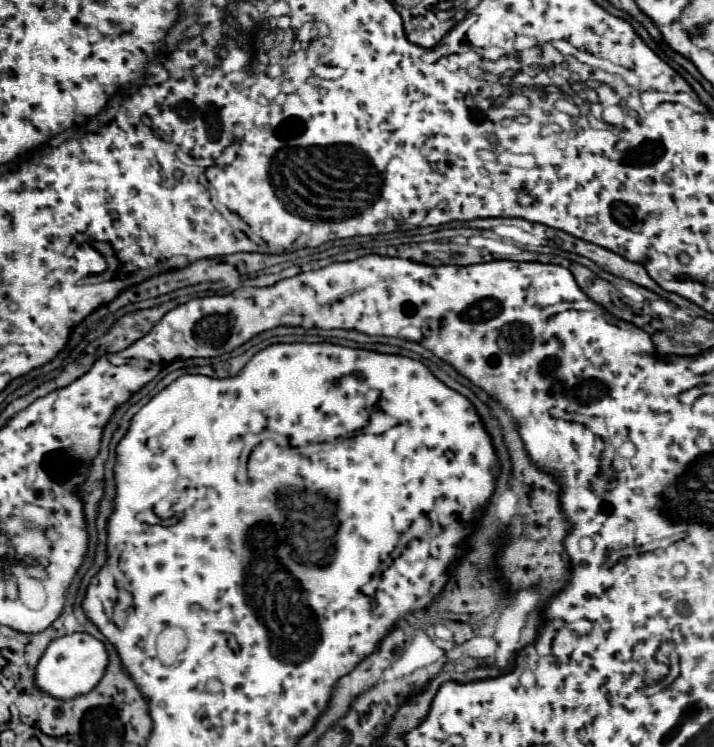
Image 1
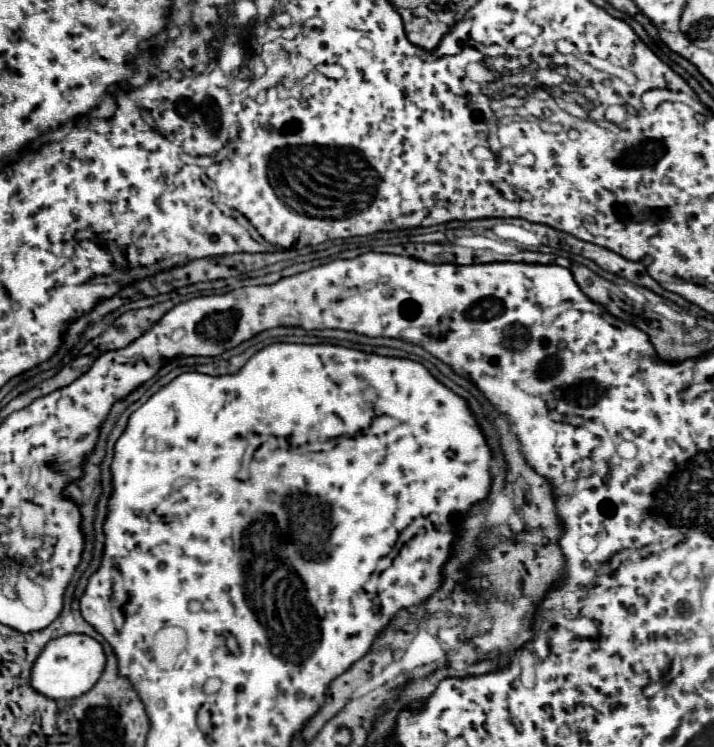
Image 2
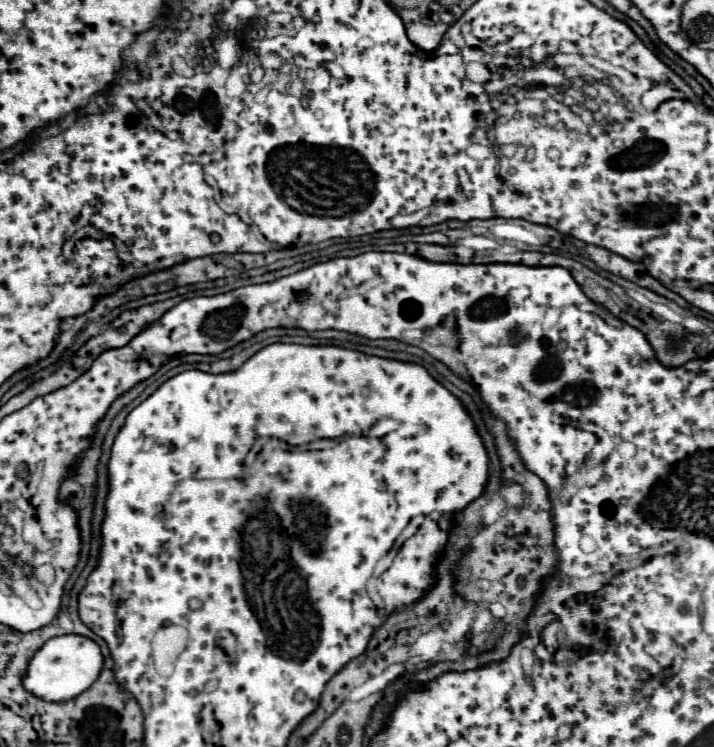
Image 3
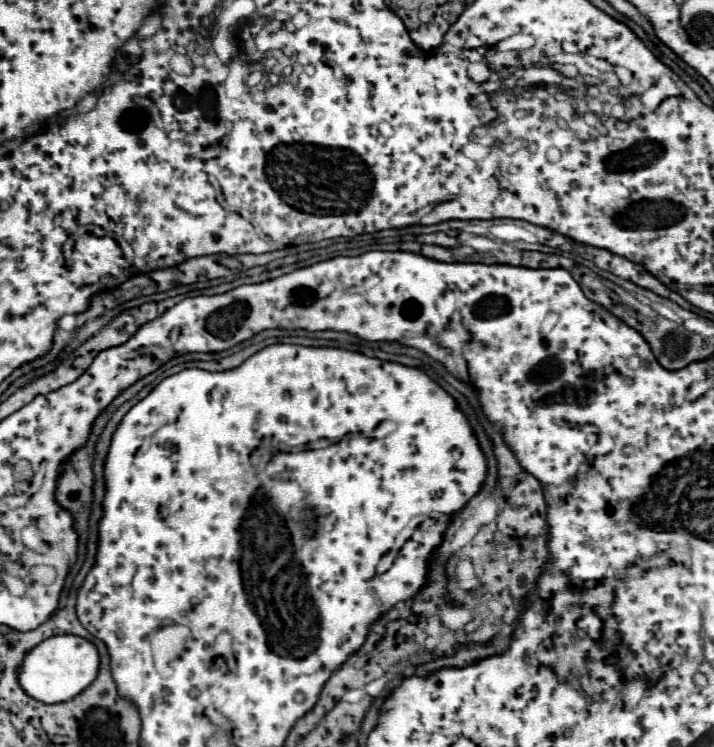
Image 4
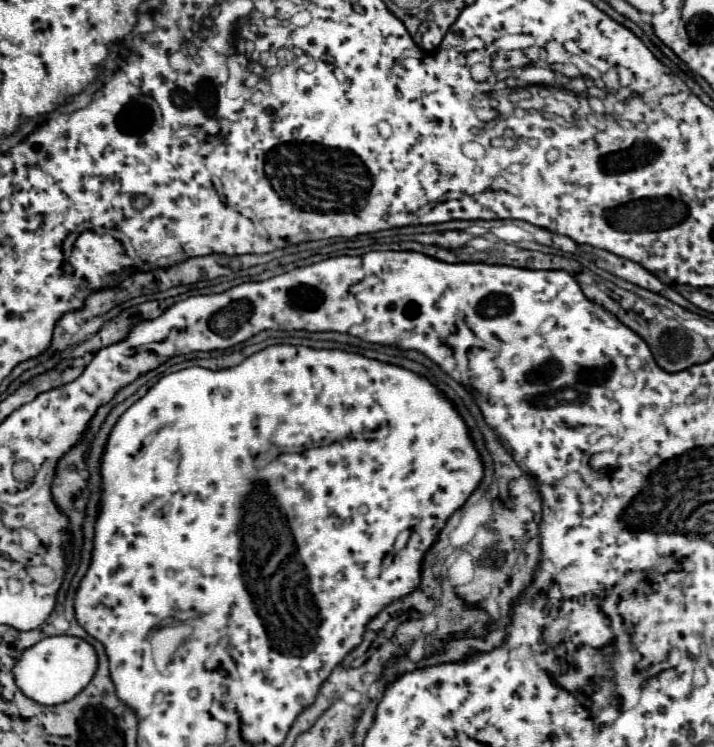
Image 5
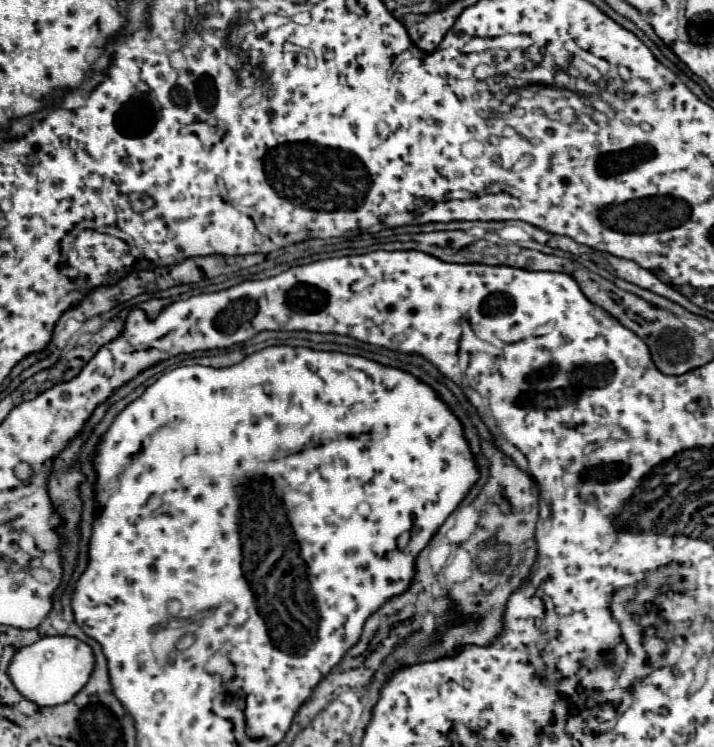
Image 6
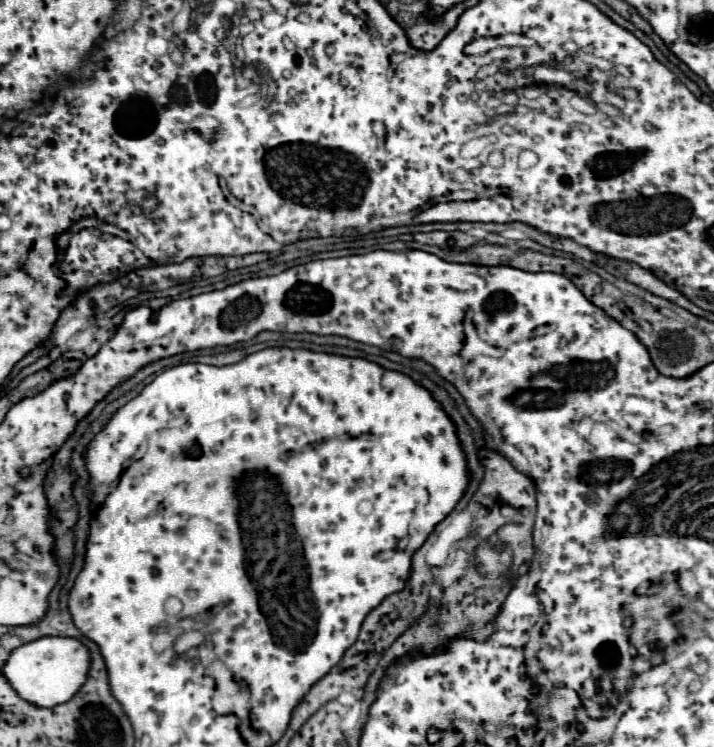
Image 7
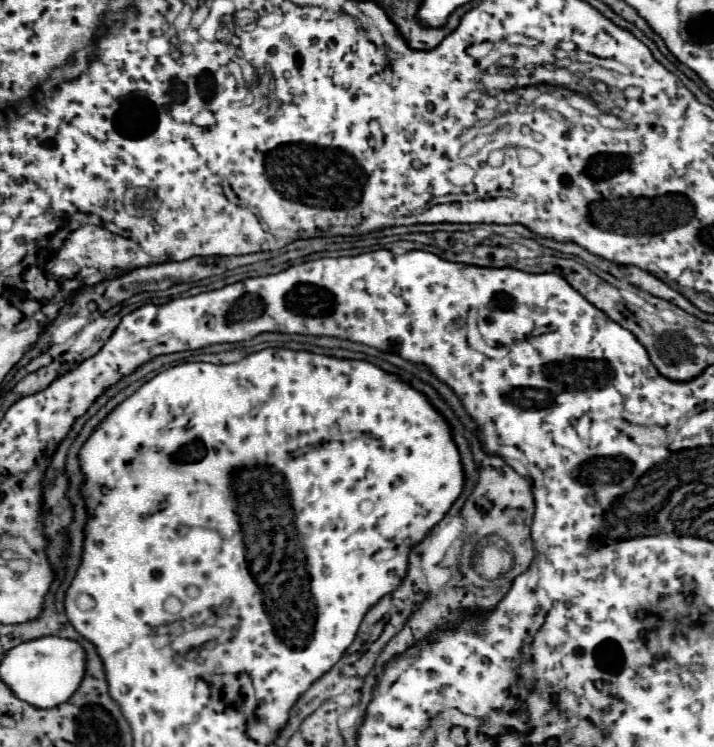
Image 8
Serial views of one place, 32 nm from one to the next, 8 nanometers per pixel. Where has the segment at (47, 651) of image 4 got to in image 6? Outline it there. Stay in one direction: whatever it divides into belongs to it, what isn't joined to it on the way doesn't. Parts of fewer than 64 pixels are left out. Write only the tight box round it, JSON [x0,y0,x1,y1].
[8,636,94,706]

